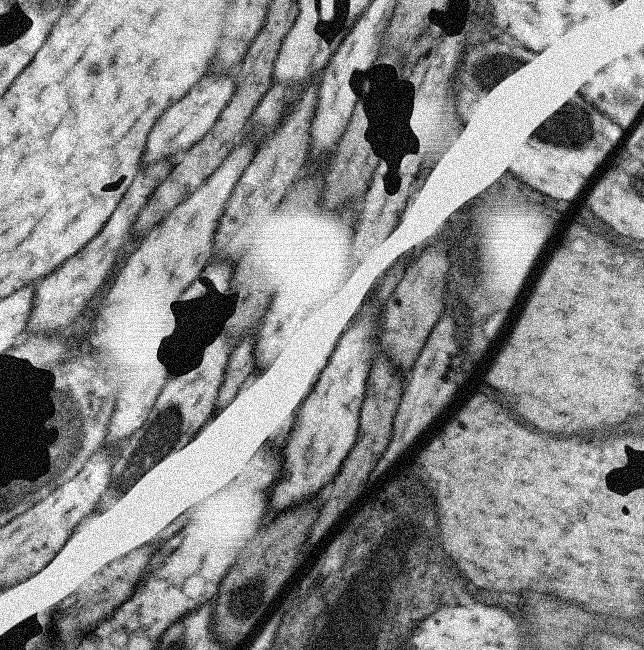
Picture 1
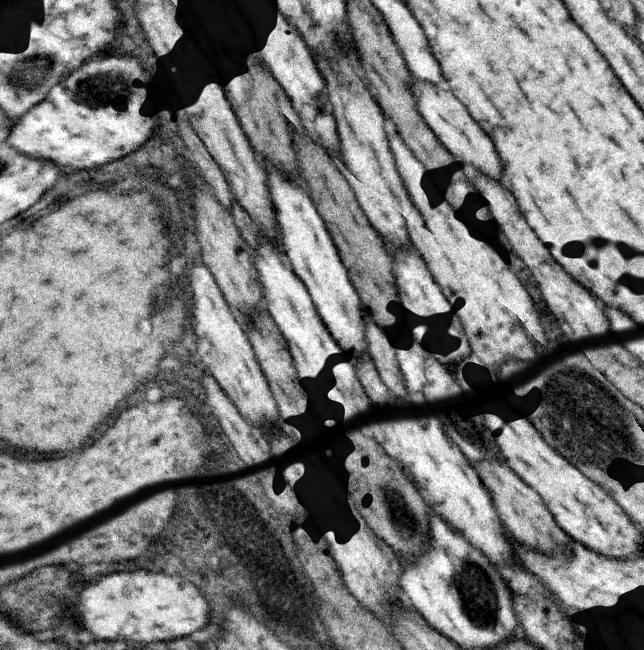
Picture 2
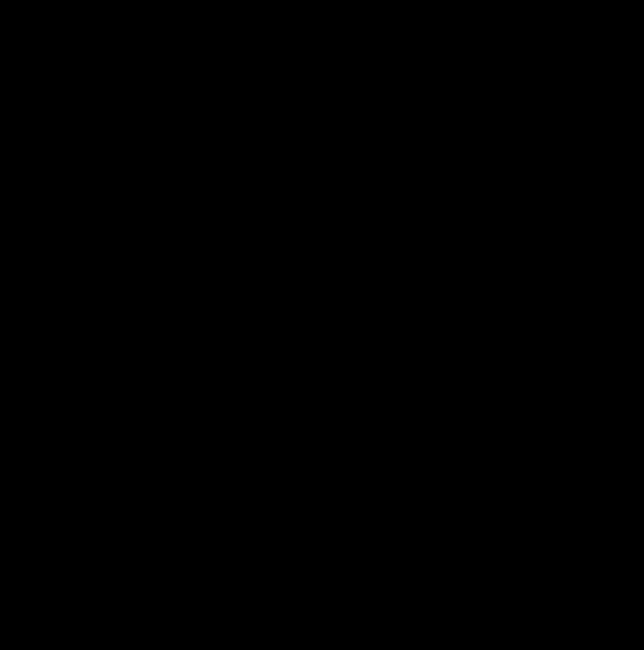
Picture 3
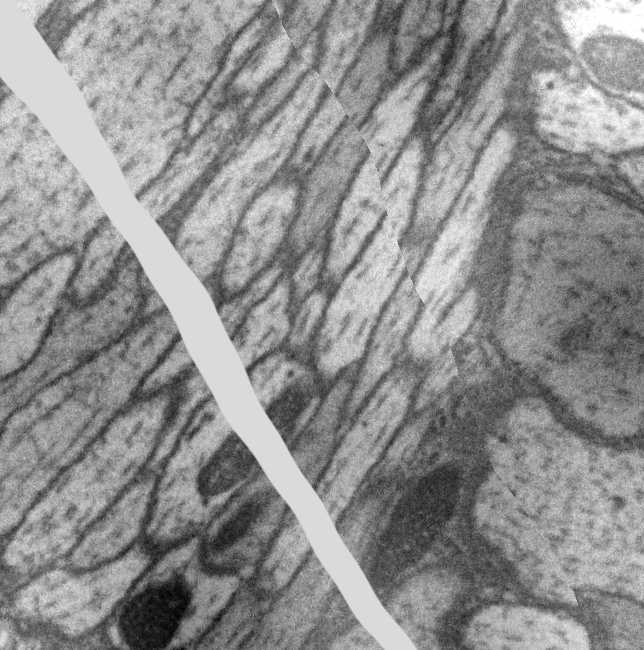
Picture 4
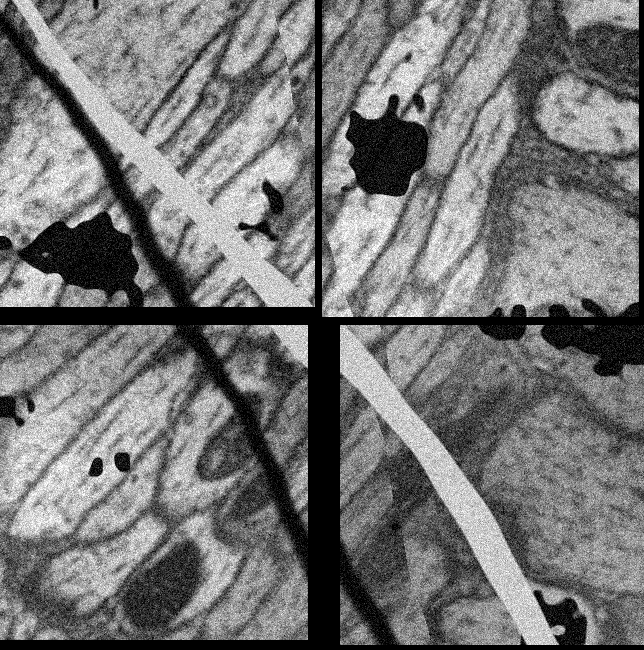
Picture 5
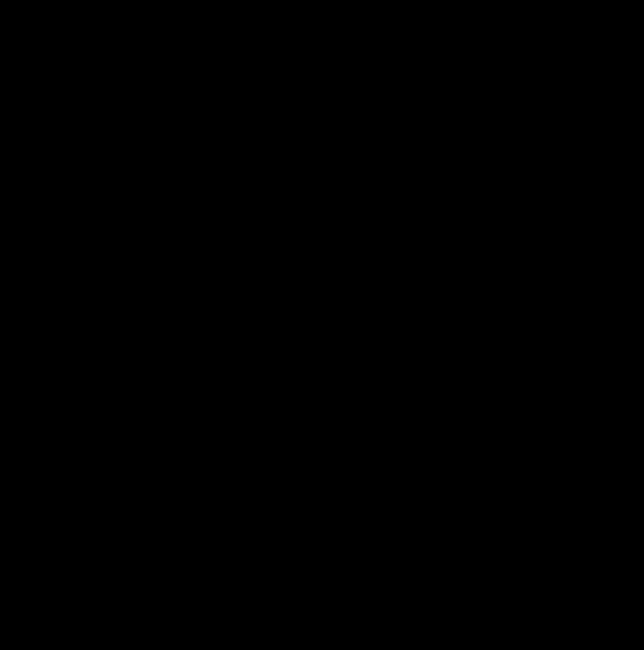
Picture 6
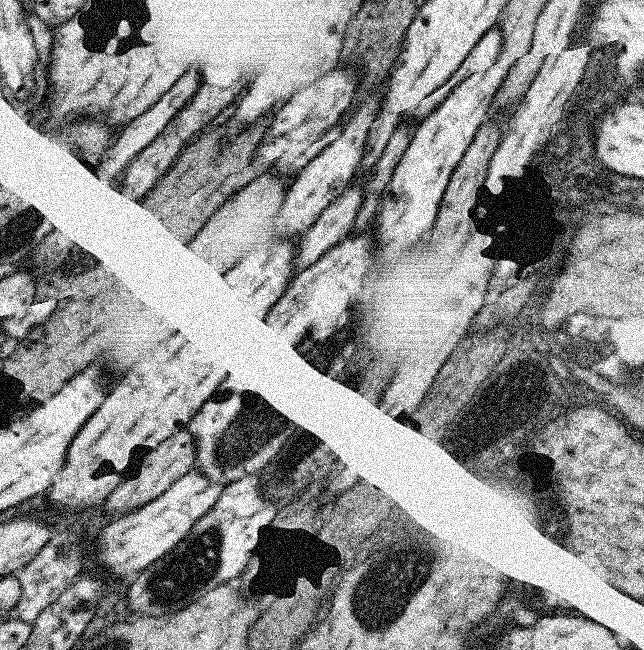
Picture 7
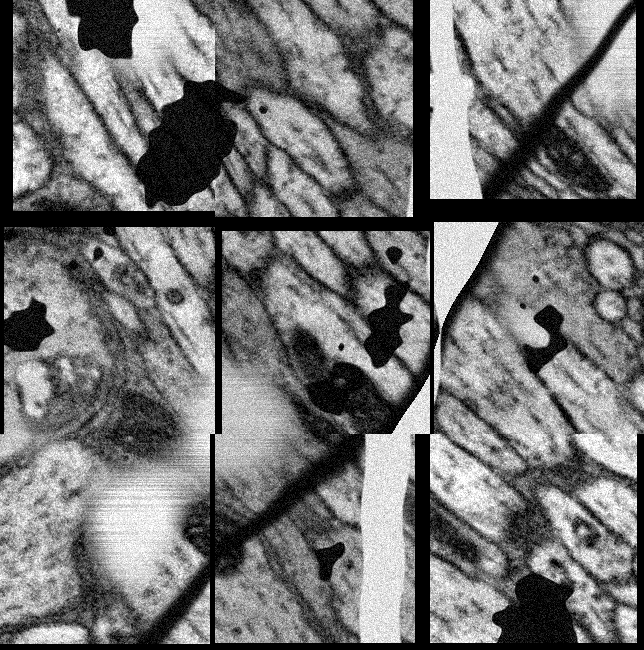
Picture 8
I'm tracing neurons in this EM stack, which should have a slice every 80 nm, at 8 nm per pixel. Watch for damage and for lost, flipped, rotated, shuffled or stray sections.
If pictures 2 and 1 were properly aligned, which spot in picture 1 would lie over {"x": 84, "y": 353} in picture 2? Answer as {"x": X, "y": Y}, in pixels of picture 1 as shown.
{"x": 546, "y": 352}

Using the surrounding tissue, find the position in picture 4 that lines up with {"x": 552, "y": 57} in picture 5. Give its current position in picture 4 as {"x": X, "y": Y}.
{"x": 565, "y": 70}

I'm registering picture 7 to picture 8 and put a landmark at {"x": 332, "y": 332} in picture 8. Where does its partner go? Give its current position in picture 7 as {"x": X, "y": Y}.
{"x": 337, "y": 279}

